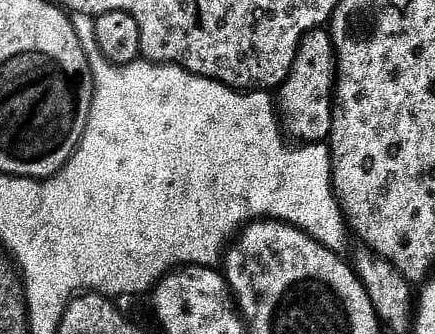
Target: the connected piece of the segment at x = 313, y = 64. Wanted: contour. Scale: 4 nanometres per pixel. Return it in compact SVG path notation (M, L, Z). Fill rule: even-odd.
M324 30L309 33L301 44L288 81L278 92L278 108L282 113L283 127L300 139L297 141L324 142L331 137L337 77L336 48L332 44L331 35Z

